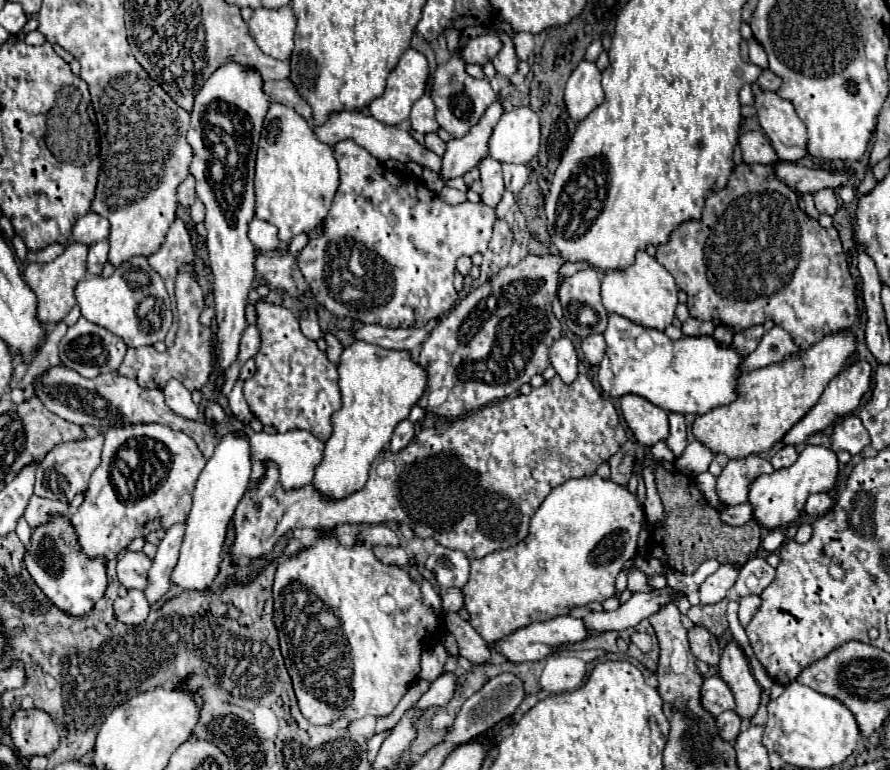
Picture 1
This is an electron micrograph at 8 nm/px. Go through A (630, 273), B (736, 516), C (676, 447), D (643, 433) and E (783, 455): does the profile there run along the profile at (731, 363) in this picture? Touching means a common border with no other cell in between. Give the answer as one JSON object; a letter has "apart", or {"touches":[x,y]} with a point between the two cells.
{"A":{"touches":[635,321]},"B":"apart","C":{"touches":[676,412]},"D":{"touches":[646,399]},"E":"apart"}

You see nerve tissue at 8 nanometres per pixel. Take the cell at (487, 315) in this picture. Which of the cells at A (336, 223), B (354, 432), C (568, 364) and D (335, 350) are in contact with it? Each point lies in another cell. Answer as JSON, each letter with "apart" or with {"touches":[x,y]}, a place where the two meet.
{"A":{"touches":[449,309]},"B":{"touches":[426,380]},"C":{"touches":[550,348]},"D":"apart"}

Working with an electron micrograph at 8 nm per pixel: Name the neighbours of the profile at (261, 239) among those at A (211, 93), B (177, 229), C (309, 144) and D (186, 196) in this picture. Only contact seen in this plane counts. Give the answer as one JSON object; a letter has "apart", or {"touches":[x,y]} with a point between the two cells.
{"A":{"touches":[248,236]},"B":"apart","C":{"touches":[273,224]},"D":"apart"}

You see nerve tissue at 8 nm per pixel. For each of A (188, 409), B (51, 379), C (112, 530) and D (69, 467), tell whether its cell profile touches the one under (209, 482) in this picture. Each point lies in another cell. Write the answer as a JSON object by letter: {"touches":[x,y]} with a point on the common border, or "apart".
{"A":"apart","B":{"touches":[214,450]},"C":{"touches":[194,489]},"D":"apart"}

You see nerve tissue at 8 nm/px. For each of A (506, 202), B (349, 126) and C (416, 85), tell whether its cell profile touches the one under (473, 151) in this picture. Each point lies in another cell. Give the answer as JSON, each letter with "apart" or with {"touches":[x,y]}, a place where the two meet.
{"A":"apart","B":{"touches":[441,164]},"C":"apart"}

